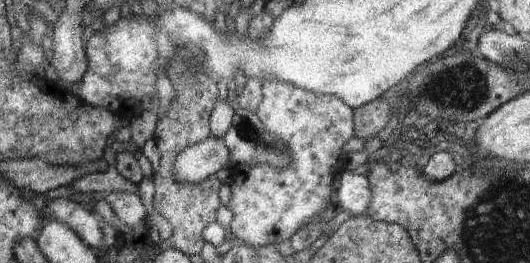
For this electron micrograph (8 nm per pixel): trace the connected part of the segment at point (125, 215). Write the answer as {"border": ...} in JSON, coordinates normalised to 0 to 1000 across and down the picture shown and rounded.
{"border":[[[208,730],[196,738],[196,757],[206,776],[206,791],[240,867],[262,863],[262,844],[270,829],[277,829],[262,738]]]}

